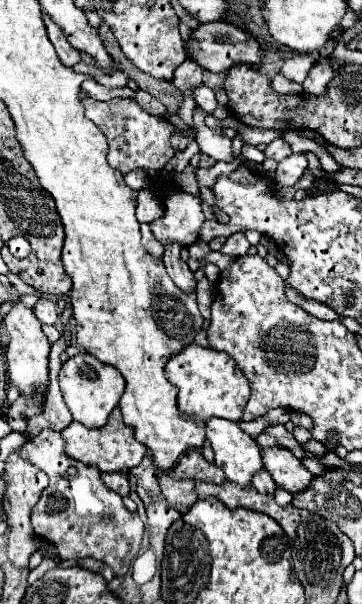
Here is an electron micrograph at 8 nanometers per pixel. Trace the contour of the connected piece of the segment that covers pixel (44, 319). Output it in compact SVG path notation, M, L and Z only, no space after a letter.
M40 296L36 306L34 306L34 314L42 324L56 324L58 322L58 308L56 302L52 302L48 296Z

